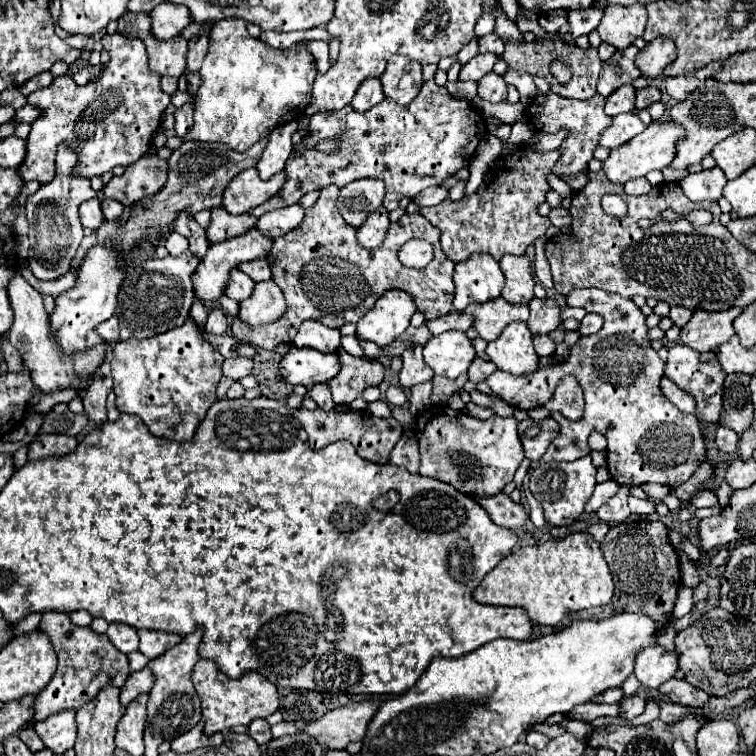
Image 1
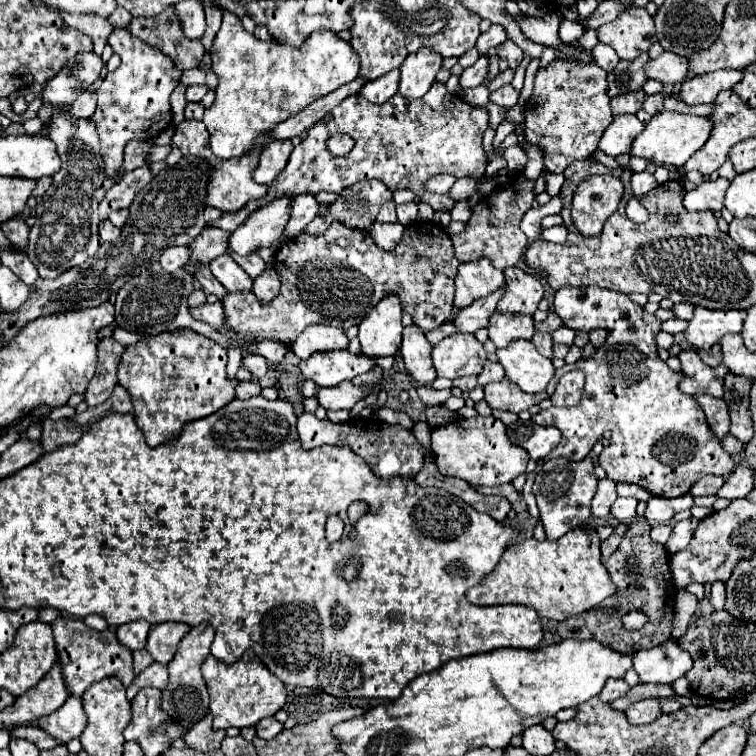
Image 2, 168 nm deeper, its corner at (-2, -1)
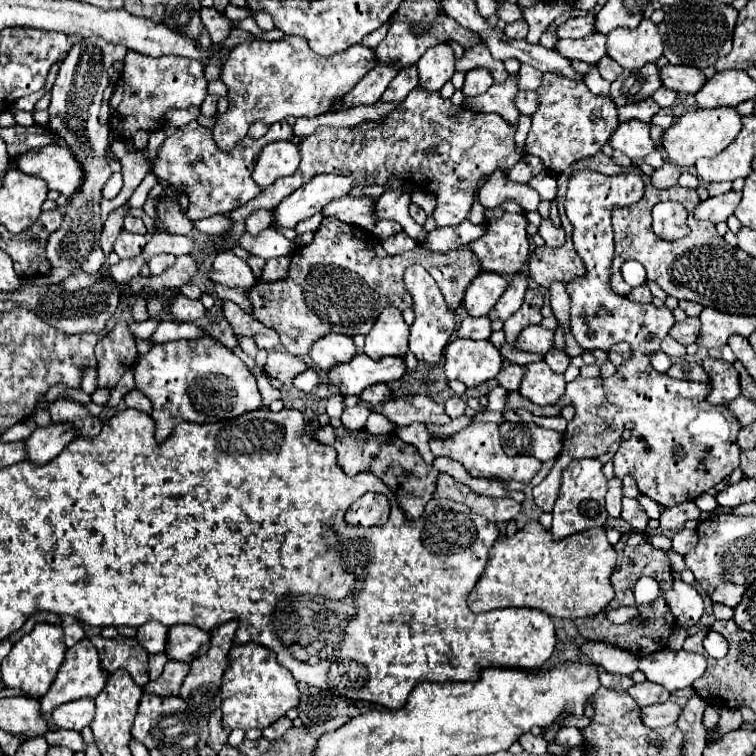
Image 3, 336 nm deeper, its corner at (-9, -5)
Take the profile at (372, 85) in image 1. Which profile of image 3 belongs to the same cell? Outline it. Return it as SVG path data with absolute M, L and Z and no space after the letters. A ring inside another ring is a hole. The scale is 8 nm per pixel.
M416 67L412 69L402 69L394 79L392 83L388 85L388 89L382 93L380 101L384 103L400 103L404 101L404 97L418 87L418 73L416 73Z

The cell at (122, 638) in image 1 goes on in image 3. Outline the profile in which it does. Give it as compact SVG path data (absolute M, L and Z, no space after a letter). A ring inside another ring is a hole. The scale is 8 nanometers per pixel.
M148 621L136 629L136 641L148 651L148 653L162 653L166 645L168 627L160 625L158 621Z

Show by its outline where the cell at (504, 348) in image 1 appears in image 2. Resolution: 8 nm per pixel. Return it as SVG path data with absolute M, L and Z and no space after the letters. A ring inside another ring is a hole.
M525 339L513 341L505 349L497 349L497 357L507 373L507 379L517 383L525 393L545 391L555 373L551 359L541 357L531 341Z

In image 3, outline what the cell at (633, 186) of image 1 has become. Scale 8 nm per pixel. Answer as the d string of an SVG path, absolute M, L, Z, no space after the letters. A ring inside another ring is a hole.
M664 163L660 169L654 171L652 185L654 185L654 189L670 189L676 185L678 177L680 177L680 169L674 167L672 163Z

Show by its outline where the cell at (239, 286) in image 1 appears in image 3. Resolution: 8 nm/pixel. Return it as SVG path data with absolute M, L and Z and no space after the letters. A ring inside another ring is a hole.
M232 251L218 253L212 269L210 279L214 283L222 283L228 287L252 287L256 285L256 277L252 277L252 271L248 269L248 263L238 259Z

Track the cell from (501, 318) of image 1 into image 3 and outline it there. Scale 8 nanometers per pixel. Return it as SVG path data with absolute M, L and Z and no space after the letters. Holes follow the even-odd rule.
M542 325L524 327L516 339L516 349L530 351L530 353L544 355L552 347L554 347L554 331L548 331Z

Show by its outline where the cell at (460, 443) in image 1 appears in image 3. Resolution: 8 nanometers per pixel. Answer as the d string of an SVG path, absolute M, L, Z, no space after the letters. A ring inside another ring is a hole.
M472 423L470 427L462 429L460 433L448 437L448 439L430 439L430 449L436 457L450 457L458 463L464 465L464 469L472 477L486 477L486 479L500 479L500 481L522 481L528 483L538 471L540 471L540 461L534 457L508 457L502 451L500 445L500 435L498 435L498 425L496 423Z

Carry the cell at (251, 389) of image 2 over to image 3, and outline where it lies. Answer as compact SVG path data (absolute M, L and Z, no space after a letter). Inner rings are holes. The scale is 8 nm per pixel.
M264 375L258 377L258 391L260 391L260 395L262 395L262 403L264 403L264 407L268 407L272 401L280 399L280 391L274 389L274 387L270 385L268 377L264 377Z

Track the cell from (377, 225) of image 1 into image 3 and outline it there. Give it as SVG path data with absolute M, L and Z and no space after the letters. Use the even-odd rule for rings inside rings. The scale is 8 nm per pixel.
M396 233L396 235L390 235L388 239L382 241L382 247L386 249L386 253L390 255L398 255L398 253L404 253L404 251L410 251L416 247L416 241L412 241L406 233Z

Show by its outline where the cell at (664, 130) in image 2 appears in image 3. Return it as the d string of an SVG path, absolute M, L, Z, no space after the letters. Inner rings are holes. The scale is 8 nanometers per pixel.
M720 107L720 109L694 109L678 117L674 125L670 125L660 139L660 149L666 151L668 159L676 167L692 167L702 157L714 157L724 151L730 141L742 129L740 115L734 107Z

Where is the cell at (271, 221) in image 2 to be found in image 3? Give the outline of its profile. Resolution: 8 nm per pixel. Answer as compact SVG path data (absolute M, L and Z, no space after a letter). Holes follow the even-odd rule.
M316 175L312 177L312 181L308 181L292 195L282 199L282 203L272 211L274 213L272 225L280 229L294 229L300 221L318 213L324 201L344 197L352 187L354 181L350 177Z

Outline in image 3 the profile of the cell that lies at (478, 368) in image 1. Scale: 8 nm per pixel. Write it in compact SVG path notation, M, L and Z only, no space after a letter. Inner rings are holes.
M506 365L500 369L498 373L498 383L500 387L508 389L508 391L516 391L518 385L520 385L520 379L524 375L524 365Z

